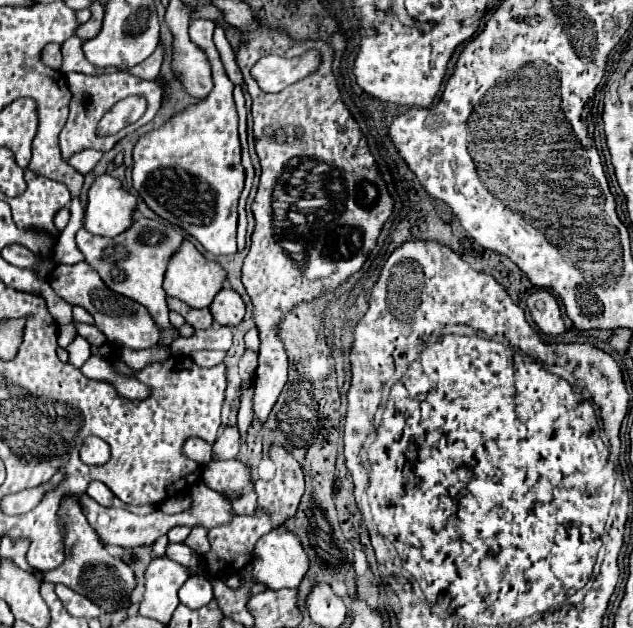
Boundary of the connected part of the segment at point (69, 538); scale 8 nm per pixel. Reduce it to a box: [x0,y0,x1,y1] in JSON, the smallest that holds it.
[42,495,136,611]

